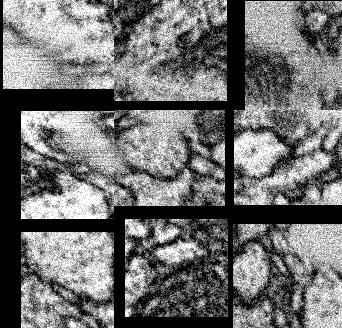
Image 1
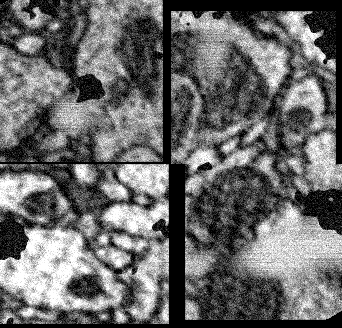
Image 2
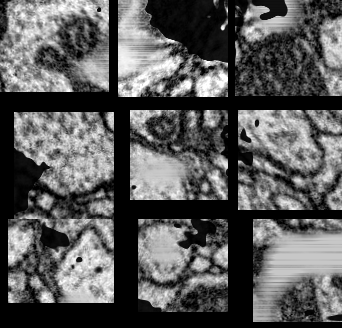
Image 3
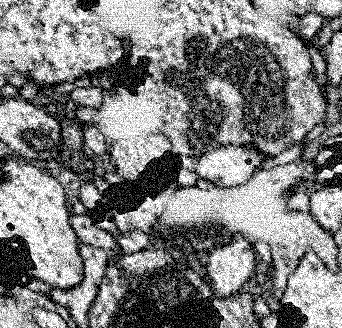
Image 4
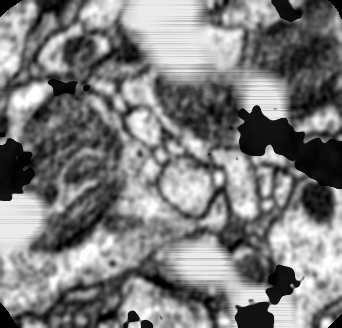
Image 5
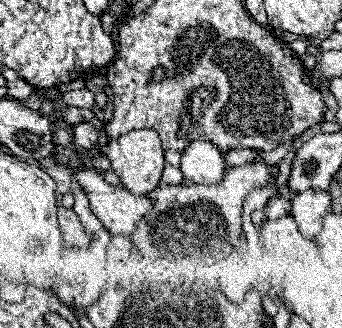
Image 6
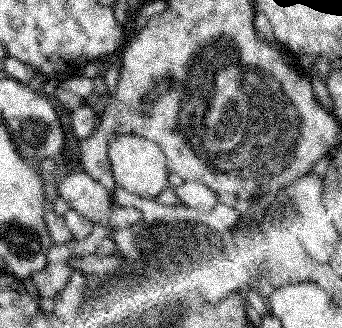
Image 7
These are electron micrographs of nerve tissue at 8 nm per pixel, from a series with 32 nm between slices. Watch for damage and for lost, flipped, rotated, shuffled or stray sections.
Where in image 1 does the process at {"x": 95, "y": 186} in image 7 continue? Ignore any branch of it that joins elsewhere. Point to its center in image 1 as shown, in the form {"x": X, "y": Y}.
{"x": 155, "y": 198}

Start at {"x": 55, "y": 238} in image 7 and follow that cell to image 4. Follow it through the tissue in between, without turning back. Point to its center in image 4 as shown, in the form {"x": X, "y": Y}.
{"x": 88, "y": 232}

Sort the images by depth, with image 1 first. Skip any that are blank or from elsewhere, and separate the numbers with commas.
1, 4, 3, 6, 2, 5, 7

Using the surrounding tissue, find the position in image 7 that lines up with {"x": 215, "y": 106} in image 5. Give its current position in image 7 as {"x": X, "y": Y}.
{"x": 164, "y": 248}

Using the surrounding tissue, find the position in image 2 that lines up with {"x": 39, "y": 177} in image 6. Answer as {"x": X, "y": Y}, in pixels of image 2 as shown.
{"x": 64, "y": 234}

